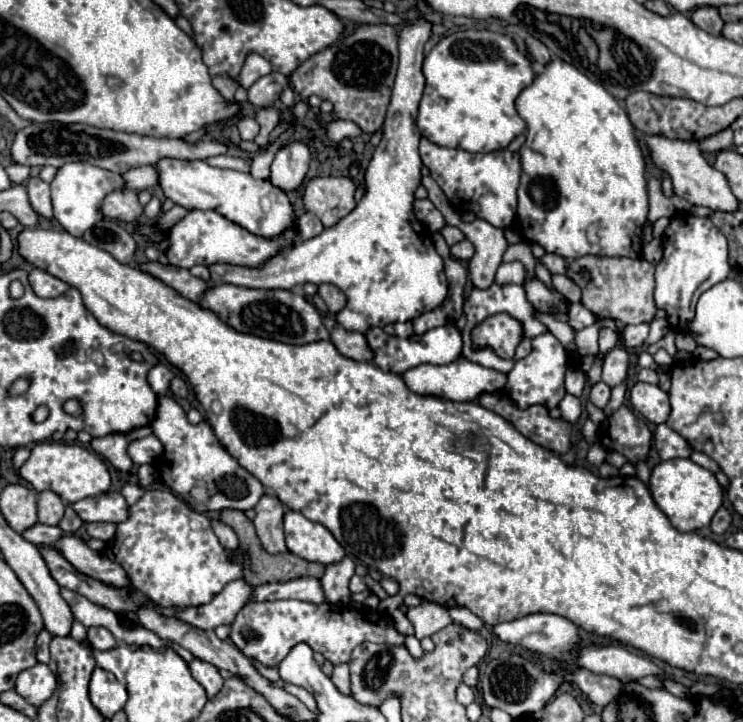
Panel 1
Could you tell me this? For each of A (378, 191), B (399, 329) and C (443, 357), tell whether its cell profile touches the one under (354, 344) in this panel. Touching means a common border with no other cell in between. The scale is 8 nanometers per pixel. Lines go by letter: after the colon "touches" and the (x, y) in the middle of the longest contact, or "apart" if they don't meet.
A: touches (347, 328)
B: apart
C: touches (368, 347)

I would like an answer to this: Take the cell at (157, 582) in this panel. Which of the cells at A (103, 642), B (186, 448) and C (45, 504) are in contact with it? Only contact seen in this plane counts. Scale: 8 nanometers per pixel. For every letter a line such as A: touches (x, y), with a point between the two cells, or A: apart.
A: apart
B: touches (187, 502)
C: apart

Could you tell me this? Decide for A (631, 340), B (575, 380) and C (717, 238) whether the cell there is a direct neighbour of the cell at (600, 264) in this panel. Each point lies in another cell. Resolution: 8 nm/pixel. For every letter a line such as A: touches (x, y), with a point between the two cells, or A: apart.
A: touches (636, 323)
B: apart
C: touches (654, 287)

